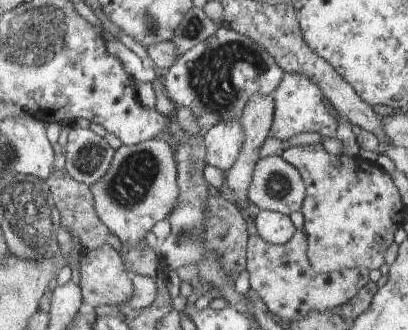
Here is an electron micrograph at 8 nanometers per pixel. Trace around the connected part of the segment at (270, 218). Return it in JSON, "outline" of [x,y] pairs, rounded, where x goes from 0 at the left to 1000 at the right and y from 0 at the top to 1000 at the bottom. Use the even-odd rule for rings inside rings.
{"outline":[[[640,636],[623,670],[632,712],[664,739],[706,736],[728,697],[706,652],[672,636]]]}

